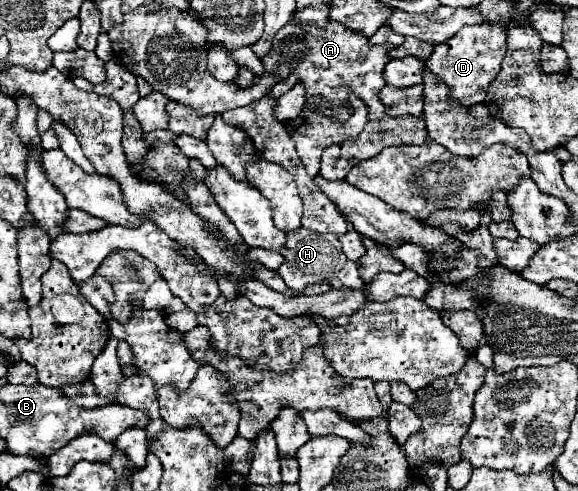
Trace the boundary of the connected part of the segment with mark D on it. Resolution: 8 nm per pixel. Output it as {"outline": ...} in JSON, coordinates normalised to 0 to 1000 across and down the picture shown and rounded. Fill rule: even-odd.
{"outline":[[[829,47],[829,51],[804,51],[794,67],[773,79],[766,92],[753,92],[746,116],[739,120],[739,136],[766,157],[770,169],[780,173],[780,198],[798,214],[825,214],[836,210],[839,185],[860,153],[867,124],[877,104],[874,84],[874,55],[863,47]]]}

